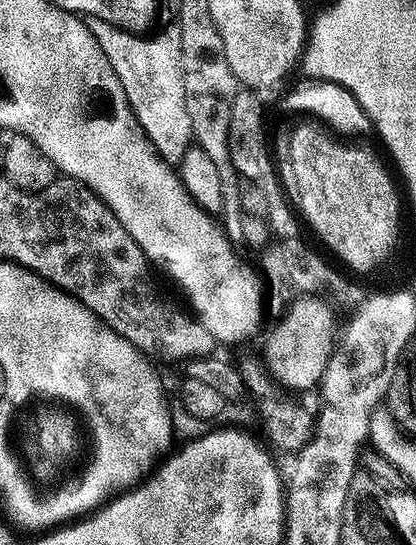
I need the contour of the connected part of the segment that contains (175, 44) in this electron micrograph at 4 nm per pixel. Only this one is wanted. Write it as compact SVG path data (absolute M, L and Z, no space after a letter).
M84 16L83 20L96 39L104 62L118 80L149 144L166 162L179 162L192 142L193 128L183 96L185 41L181 41L177 25L173 23L164 31L144 35L115 27L98 16Z

